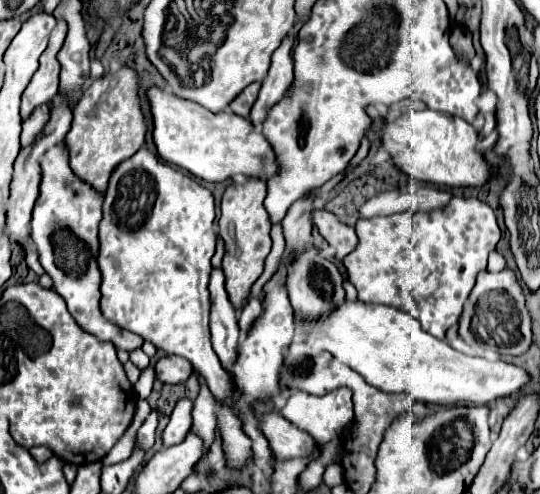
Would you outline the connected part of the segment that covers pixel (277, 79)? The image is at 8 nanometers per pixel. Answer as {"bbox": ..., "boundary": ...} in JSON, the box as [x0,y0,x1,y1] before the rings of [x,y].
{"bbox":[249,33,295,125],"boundary":[[[289,33],[271,57],[269,73],[261,83],[259,97],[257,97],[257,101],[251,109],[251,115],[249,115],[249,121],[253,125],[261,125],[267,119],[269,109],[277,101],[281,101],[287,87],[293,83],[293,59],[289,55],[291,47],[293,47],[293,37],[295,37],[295,33]]]}

